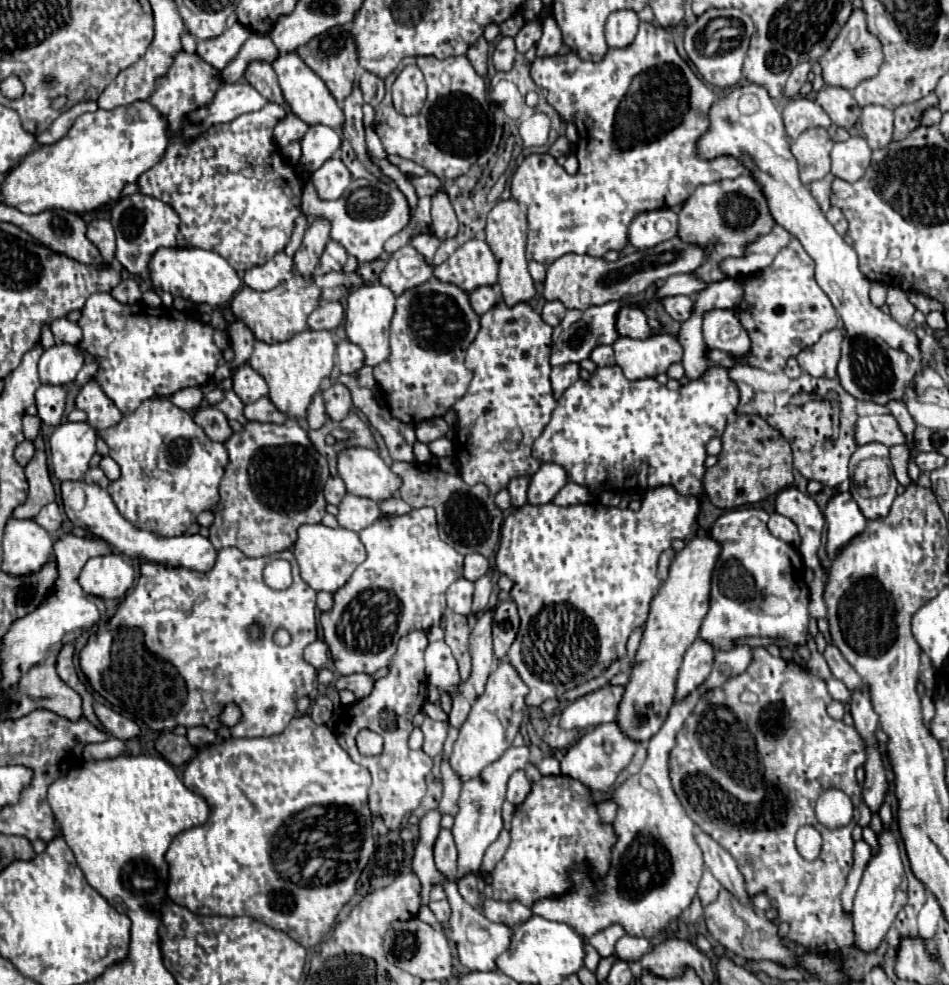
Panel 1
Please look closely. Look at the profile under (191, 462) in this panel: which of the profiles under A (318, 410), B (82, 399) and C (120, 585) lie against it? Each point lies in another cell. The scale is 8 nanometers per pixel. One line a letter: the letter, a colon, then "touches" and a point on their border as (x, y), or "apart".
A: apart
B: touches (110, 426)
C: apart

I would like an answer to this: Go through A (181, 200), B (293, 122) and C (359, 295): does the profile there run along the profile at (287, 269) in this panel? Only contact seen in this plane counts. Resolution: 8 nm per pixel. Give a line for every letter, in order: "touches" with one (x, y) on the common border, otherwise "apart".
A: touches (262, 264)
B: apart
C: apart

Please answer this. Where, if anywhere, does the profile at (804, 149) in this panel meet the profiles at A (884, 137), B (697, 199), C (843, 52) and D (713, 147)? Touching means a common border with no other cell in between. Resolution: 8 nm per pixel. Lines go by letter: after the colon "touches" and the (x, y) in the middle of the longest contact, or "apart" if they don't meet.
A: apart
B: apart
C: apart
D: touches (798, 165)

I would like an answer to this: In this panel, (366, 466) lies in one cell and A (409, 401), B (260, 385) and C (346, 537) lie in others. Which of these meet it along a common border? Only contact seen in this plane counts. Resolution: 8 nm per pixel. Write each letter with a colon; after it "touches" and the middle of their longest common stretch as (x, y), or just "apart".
A: apart
B: apart
C: apart

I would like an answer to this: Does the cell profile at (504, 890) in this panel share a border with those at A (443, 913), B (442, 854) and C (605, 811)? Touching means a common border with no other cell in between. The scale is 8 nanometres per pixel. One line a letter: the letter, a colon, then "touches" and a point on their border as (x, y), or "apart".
A: apart
B: apart
C: touches (599, 817)

